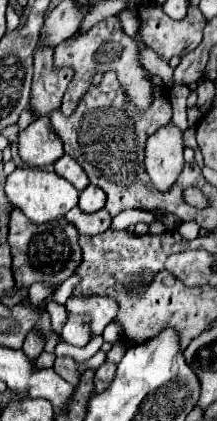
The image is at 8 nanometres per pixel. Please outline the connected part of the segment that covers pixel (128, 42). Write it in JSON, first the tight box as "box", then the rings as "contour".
{"box":[54,17,152,113],"contour":[[[108,17],[108,19],[92,25],[88,31],[80,33],[78,37],[70,37],[70,39],[62,41],[54,51],[54,63],[58,67],[70,65],[76,71],[76,75],[74,75],[74,79],[70,83],[70,89],[64,95],[64,101],[62,101],[62,107],[60,107],[62,113],[74,113],[74,109],[78,107],[78,101],[88,91],[94,73],[110,71],[110,69],[114,69],[118,73],[122,85],[126,85],[130,101],[138,109],[148,109],[150,101],[152,101],[152,83],[146,79],[148,71],[142,69],[142,65],[138,63],[136,53],[138,53],[136,43],[124,33],[124,29],[122,29],[122,25],[120,25],[120,21],[116,17]]]}

